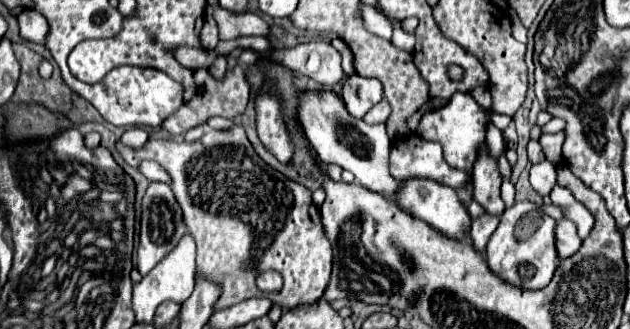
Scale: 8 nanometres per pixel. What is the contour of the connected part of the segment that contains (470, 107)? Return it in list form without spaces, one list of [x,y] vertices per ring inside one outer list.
[[[454,93],[444,107],[422,115],[416,133],[424,141],[440,143],[444,149],[444,159],[450,163],[450,167],[472,173],[474,161],[478,157],[478,147],[486,141],[488,123],[490,123],[490,113],[484,107],[480,107],[472,95]]]

